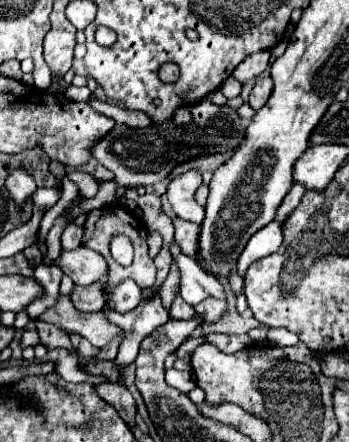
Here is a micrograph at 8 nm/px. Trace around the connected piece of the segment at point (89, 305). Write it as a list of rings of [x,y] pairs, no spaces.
[[[93,284],[91,288],[79,288],[75,286],[71,294],[71,302],[79,312],[101,312],[105,308],[105,296],[99,284]]]

